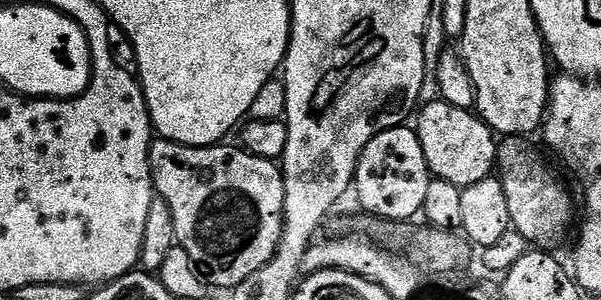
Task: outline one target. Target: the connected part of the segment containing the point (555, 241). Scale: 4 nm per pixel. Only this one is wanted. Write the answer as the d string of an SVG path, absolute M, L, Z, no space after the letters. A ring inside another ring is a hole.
M507 136L499 142L497 146L498 178L506 190L506 203L509 206L513 230L518 231L535 250L554 253L566 241L572 221L572 199L544 163L541 155L528 142L530 141L523 136Z

